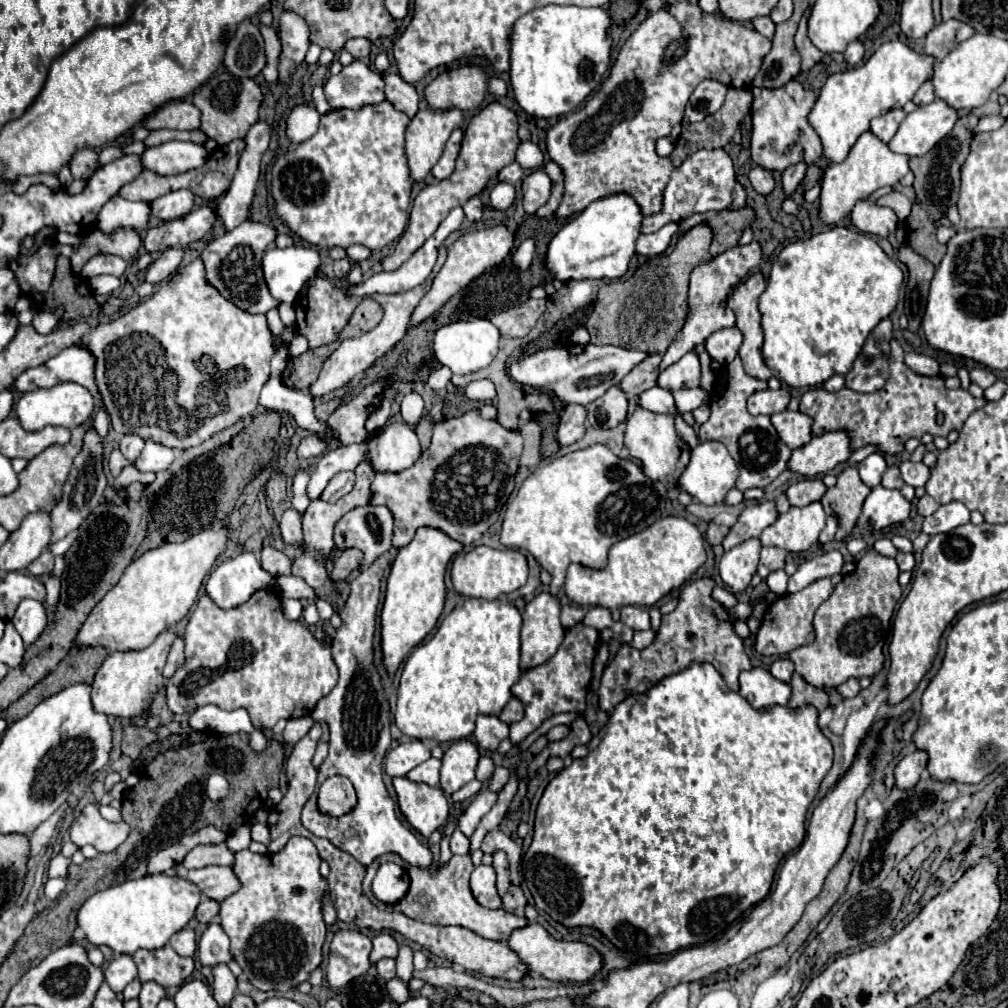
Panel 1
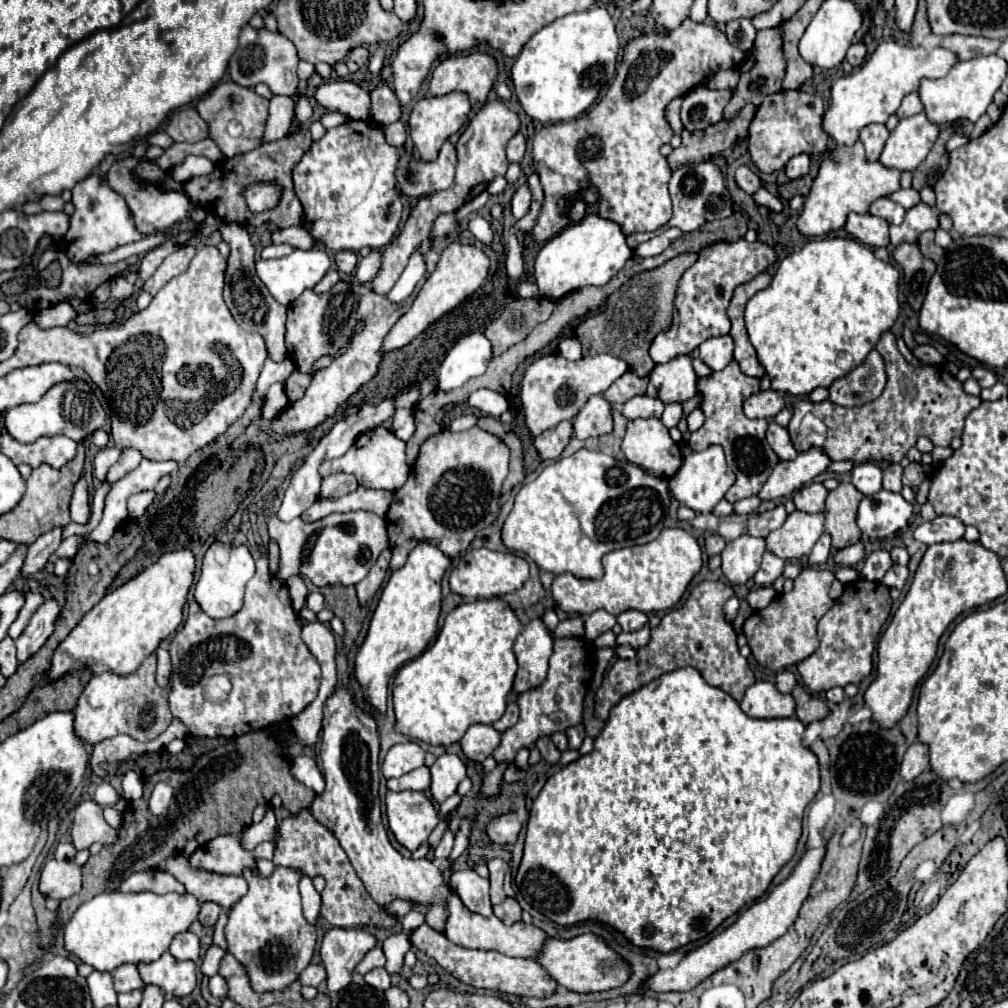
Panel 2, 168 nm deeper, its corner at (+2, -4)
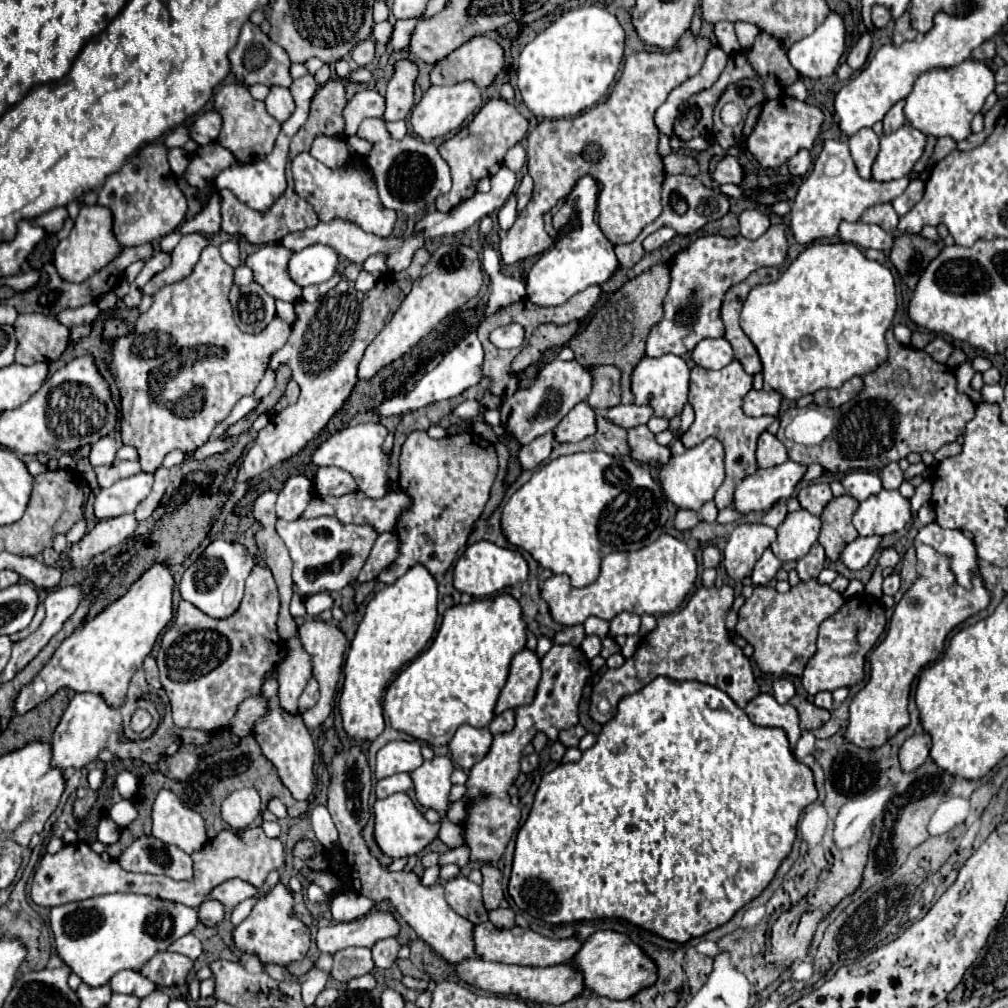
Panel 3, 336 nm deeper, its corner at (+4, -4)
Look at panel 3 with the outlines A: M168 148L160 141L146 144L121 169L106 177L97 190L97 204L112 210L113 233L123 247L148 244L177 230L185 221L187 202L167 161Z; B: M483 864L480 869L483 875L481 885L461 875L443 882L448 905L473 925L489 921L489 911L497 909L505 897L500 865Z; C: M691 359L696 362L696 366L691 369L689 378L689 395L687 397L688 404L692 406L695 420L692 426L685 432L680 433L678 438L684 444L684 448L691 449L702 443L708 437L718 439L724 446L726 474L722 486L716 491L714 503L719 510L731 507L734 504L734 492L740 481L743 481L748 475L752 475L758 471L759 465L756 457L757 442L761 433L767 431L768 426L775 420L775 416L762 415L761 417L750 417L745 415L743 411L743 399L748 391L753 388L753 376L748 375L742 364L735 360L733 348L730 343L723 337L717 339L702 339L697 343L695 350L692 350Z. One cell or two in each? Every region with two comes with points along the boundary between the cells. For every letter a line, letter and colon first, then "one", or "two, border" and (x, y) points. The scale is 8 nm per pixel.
A: one
B: two, border (481, 885), (483, 906), (488, 912)
C: two, border (734, 360), (719, 369), (696, 365)

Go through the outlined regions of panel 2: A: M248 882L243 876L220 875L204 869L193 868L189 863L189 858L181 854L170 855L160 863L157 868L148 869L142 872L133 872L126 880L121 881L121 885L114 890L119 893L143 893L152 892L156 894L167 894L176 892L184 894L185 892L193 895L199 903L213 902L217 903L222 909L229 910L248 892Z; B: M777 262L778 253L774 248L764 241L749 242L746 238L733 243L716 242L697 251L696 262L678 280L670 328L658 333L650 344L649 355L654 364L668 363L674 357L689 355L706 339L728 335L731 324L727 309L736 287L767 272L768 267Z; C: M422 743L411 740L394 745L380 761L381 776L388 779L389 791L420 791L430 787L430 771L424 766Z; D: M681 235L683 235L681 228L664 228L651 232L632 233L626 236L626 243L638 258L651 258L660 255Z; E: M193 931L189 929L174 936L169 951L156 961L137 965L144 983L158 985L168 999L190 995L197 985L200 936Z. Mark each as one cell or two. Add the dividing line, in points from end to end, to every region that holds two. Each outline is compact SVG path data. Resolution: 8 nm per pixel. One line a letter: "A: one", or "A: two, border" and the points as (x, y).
A: two, border (157, 869), (161, 869), (177, 879), (183, 885), (185, 891)
B: one
C: two, border (423, 766), (418, 766), (400, 776), (388, 779)
D: two, border (662, 231), (640, 243), (633, 250)
E: two, border (169, 951), (176, 959), (189, 959), (196, 962)

